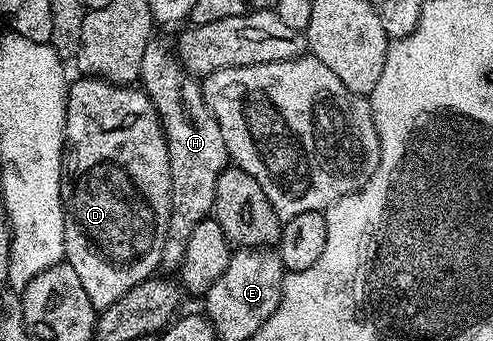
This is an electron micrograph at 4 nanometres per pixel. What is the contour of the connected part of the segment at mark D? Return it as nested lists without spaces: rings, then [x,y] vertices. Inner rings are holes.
[[[77,77],[77,80],[74,78],[70,82],[69,96],[65,106],[65,150],[63,152],[61,201],[65,205],[65,259],[70,267],[75,269],[84,292],[90,298],[91,305],[97,309],[115,305],[115,301],[119,301],[119,297],[123,297],[123,293],[127,293],[127,289],[135,289],[135,285],[150,278],[160,268],[161,254],[171,217],[171,161],[157,111],[140,86],[109,83],[106,79],[92,77]]]

